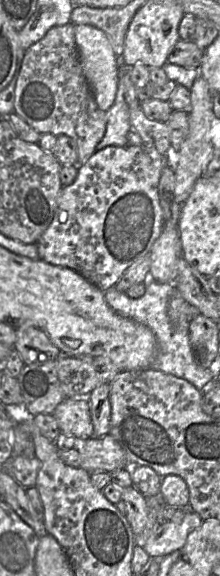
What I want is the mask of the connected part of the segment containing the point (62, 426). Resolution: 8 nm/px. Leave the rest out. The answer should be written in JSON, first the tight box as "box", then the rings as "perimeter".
{"box":[53,398,93,442],"perimeter":[[[66,398],[56,407],[53,415],[60,432],[74,436],[79,442],[93,436],[87,398]]]}

